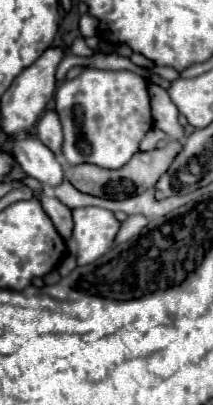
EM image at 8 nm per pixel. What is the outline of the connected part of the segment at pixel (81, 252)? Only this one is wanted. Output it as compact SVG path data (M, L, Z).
M78 207L72 209L72 217L74 233L68 241L68 249L76 255L78 265L94 263L112 249L112 241L120 227L112 211L100 207Z

